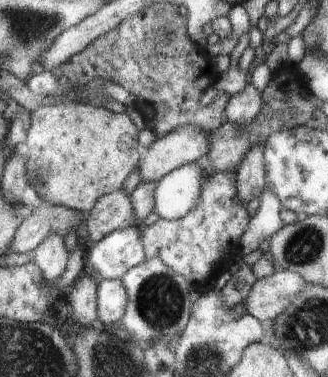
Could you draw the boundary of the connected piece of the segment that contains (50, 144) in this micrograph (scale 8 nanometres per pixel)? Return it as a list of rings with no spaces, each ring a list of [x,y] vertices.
[[[82,102],[50,103],[47,105],[41,105],[31,112],[30,126],[29,130],[26,132],[25,143],[29,151],[29,156],[26,157],[27,184],[35,190],[35,193],[41,198],[41,200],[52,205],[69,208],[87,214],[93,206],[95,206],[95,202],[97,202],[101,196],[120,190],[123,186],[123,182],[140,163],[139,152],[137,150],[139,147],[139,142],[137,140],[138,132],[139,130],[137,130],[137,127],[133,124],[126,113],[113,113],[113,111],[110,111],[105,107],[96,107],[95,105]]]

